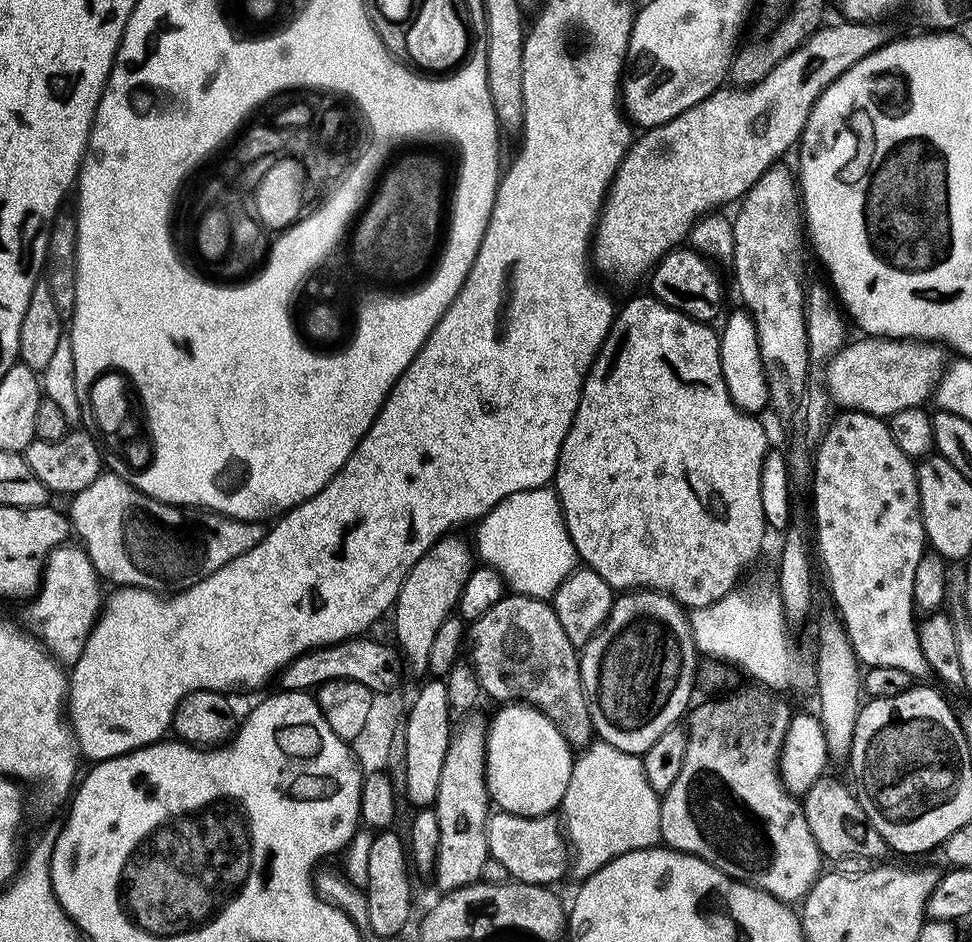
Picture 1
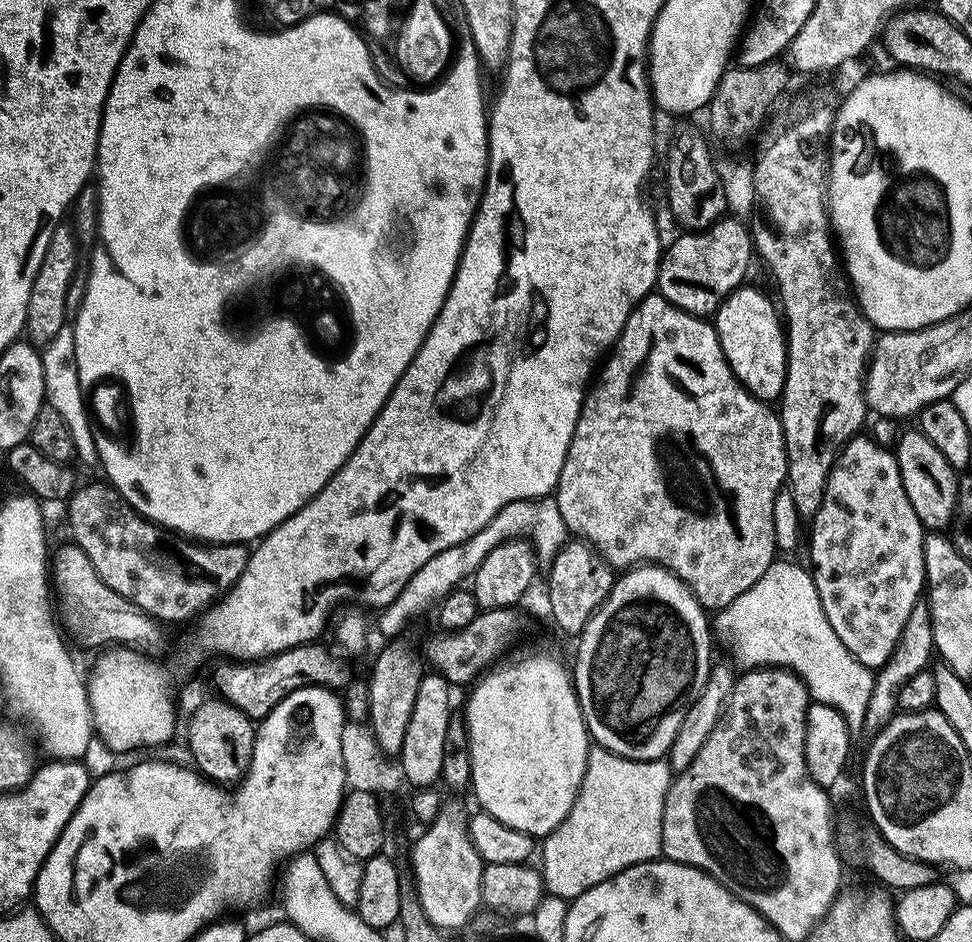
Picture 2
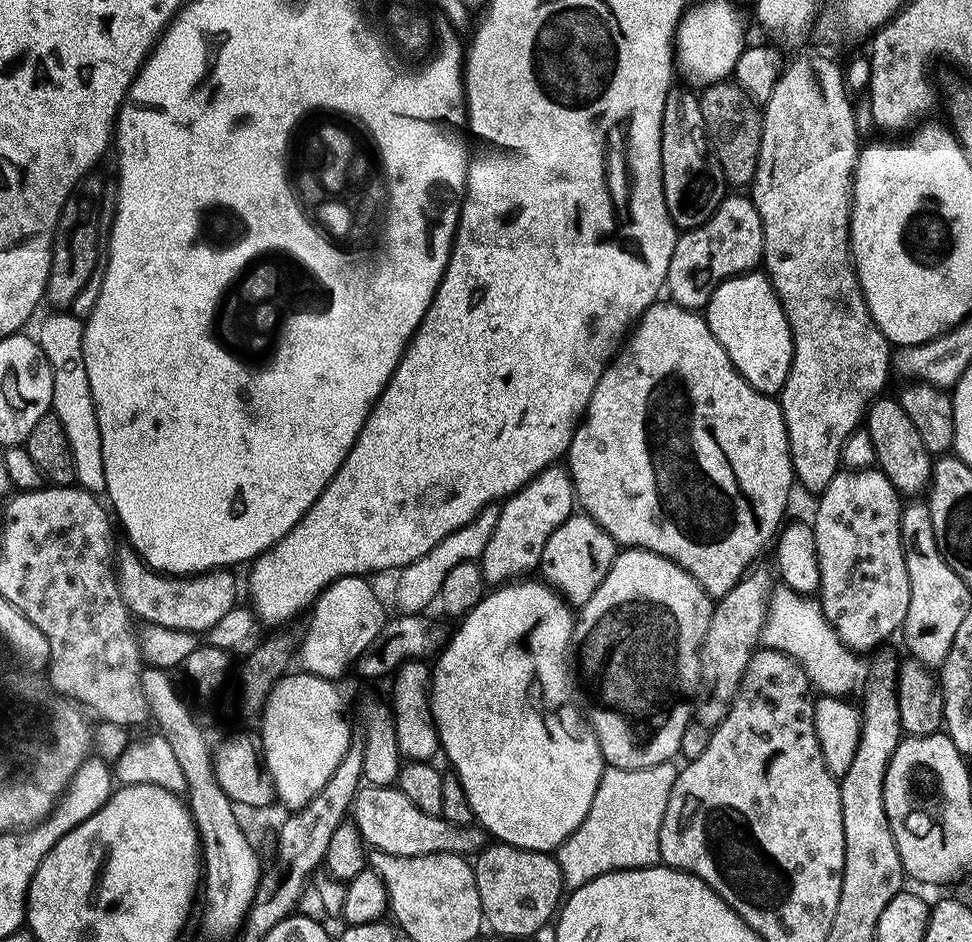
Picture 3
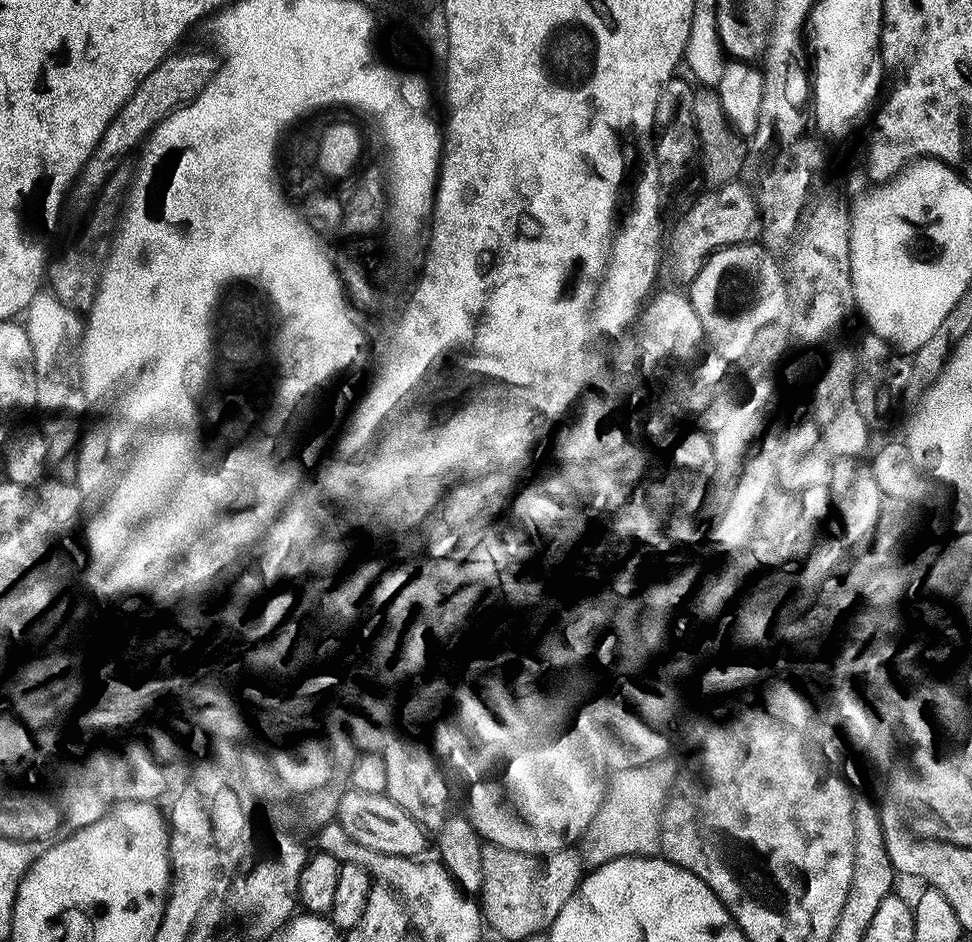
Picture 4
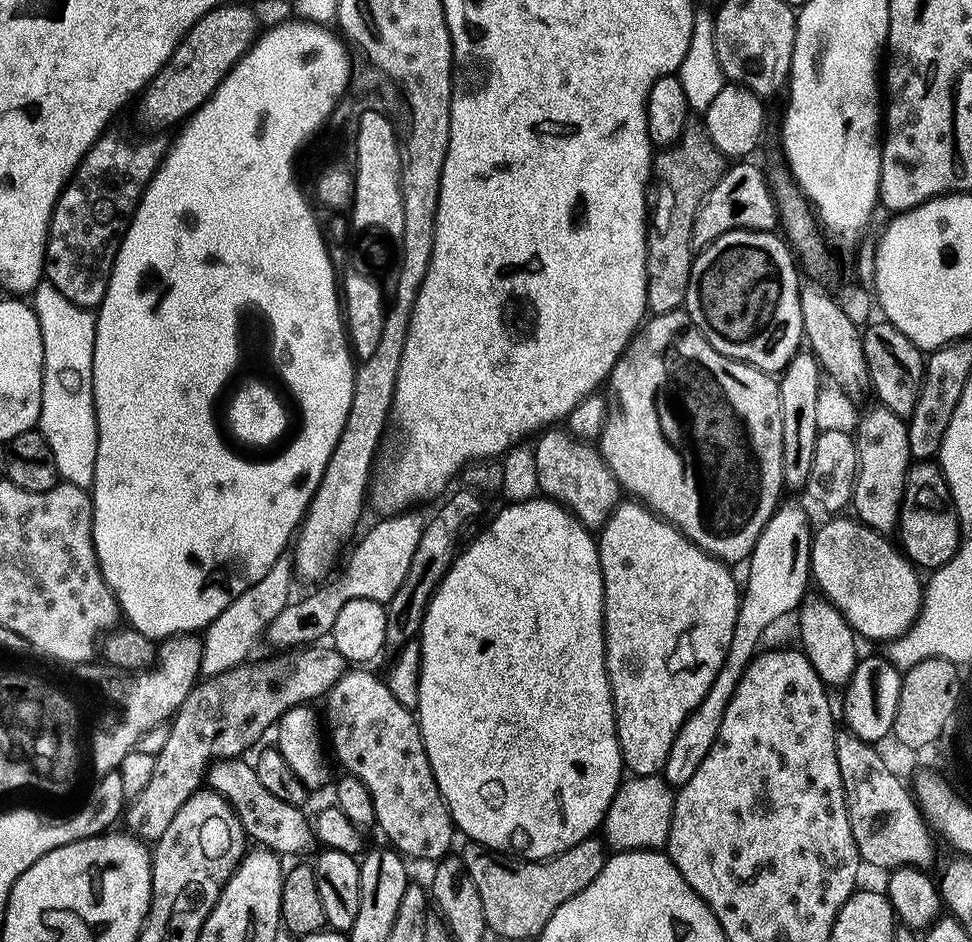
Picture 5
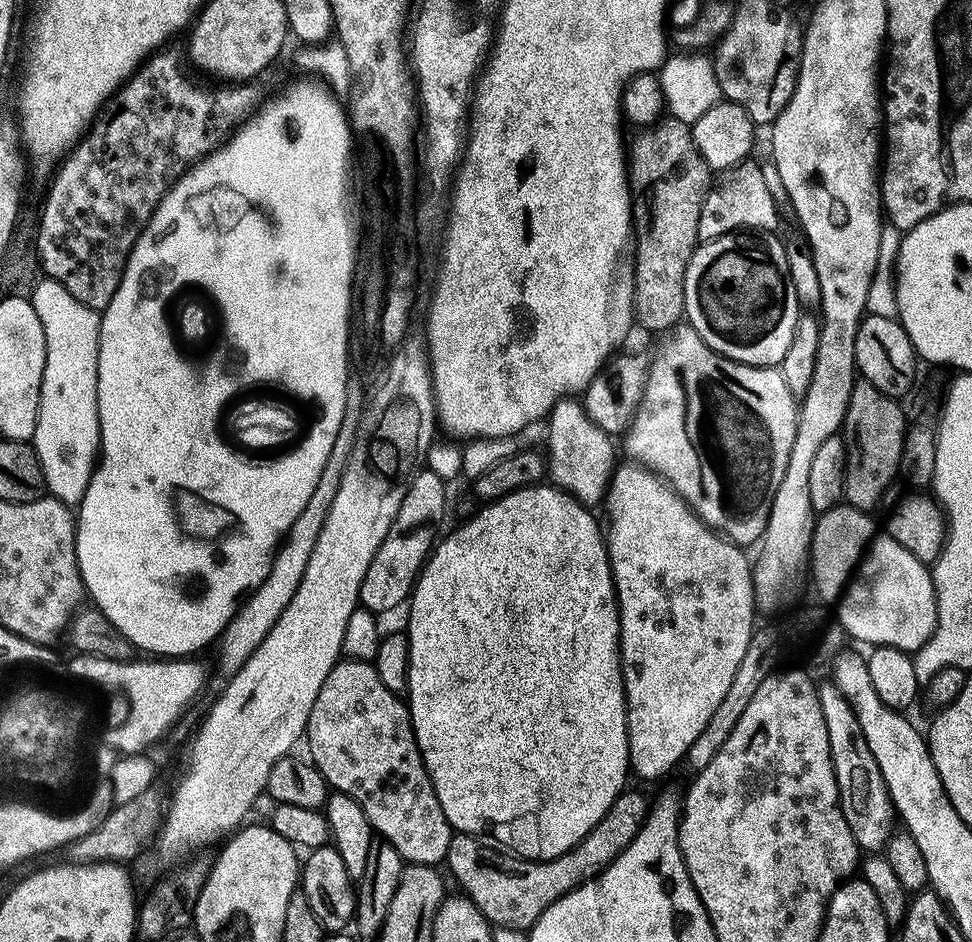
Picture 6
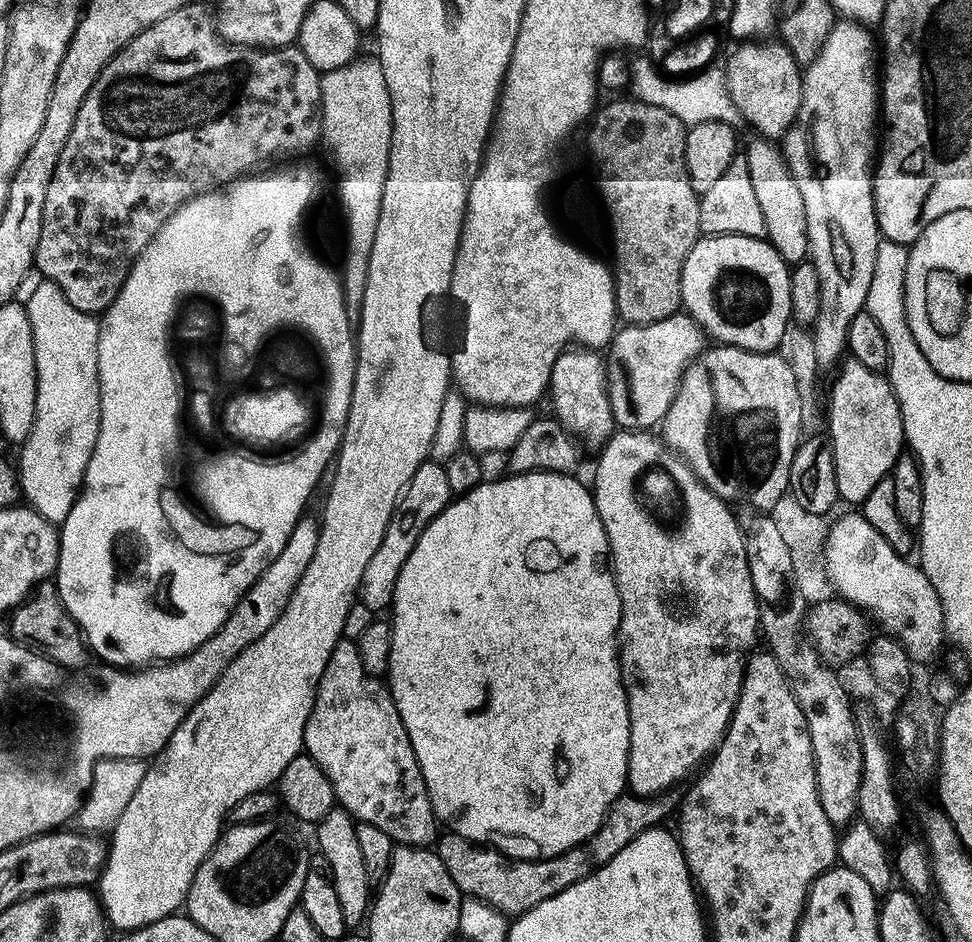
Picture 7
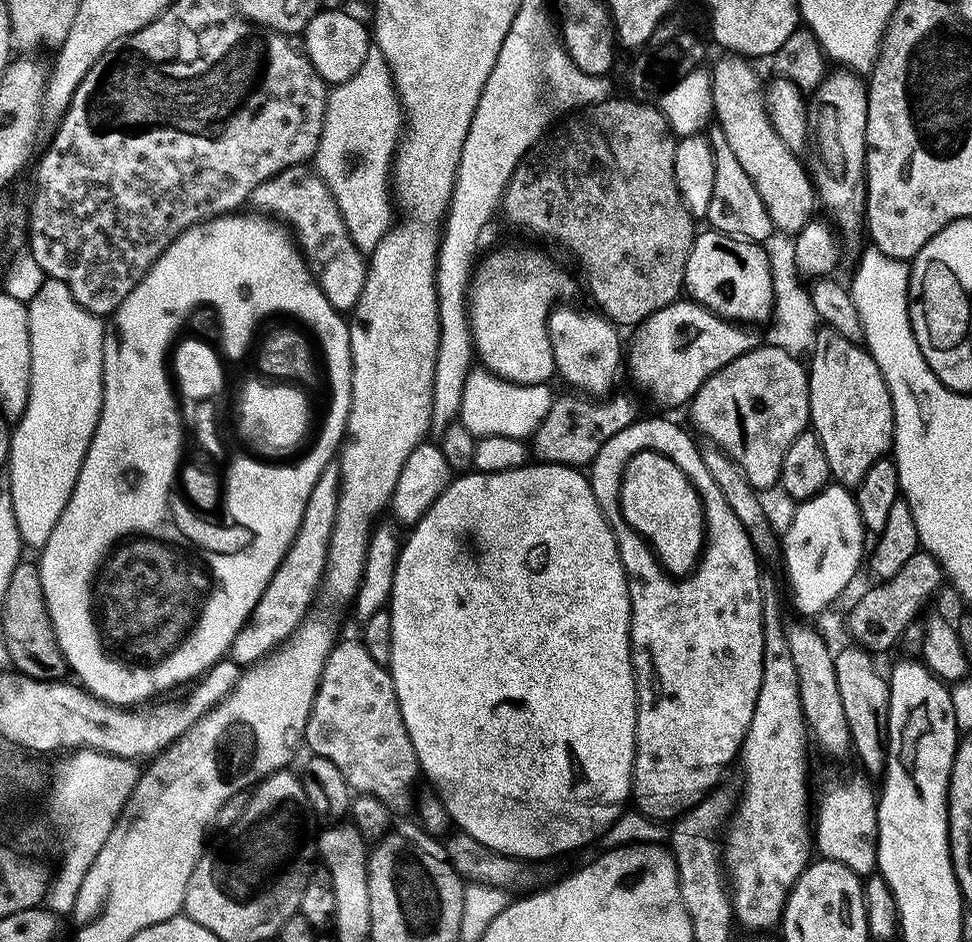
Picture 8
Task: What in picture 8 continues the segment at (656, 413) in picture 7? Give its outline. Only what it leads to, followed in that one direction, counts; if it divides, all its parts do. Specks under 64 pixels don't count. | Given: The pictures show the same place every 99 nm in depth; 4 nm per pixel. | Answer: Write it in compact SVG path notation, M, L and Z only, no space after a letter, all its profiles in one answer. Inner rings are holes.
M690 298L675 300L655 311L633 332L630 348L626 350L630 374L656 401L668 406L687 405L709 376L764 342L759 329L724 320Z

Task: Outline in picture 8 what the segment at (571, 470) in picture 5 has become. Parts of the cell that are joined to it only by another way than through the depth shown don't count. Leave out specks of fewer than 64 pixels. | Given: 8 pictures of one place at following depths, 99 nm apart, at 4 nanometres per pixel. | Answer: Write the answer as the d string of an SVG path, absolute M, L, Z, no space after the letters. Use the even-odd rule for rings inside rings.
M556 306L553 307L552 311L548 314L548 337L550 338L550 342L552 343L552 367L554 369L555 375L557 377L561 376L562 379L565 380L566 383L569 384L567 386L569 389L575 390L580 394L587 394L592 398L604 398L609 395L613 391L612 388L616 384L616 375L620 372L620 364L622 368L622 346L620 350L620 336L618 333L617 325L613 324L611 320L608 319L607 316L601 314L599 311L593 310L591 307L588 308L560 308L564 306Z

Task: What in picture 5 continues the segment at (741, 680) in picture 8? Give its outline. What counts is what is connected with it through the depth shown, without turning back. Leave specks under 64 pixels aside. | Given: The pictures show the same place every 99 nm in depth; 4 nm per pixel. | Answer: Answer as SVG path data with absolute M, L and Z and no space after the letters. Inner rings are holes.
M617 503L612 517L598 532L600 569L604 579L604 661L608 671L608 681L612 687L612 702L616 705L616 736L620 740L620 754L624 758L625 769L637 776L655 776L663 769L675 736L686 717L684 712L668 712L668 708L674 707L675 704L695 706L700 702L701 697L707 694L727 656L731 636L734 634L735 620L738 618L741 597L738 595L738 584L736 588L736 580L732 577L733 569L723 560L716 559L709 552L703 552L692 540L686 539L674 525L661 519L653 509L651 512L643 503L624 503Z

